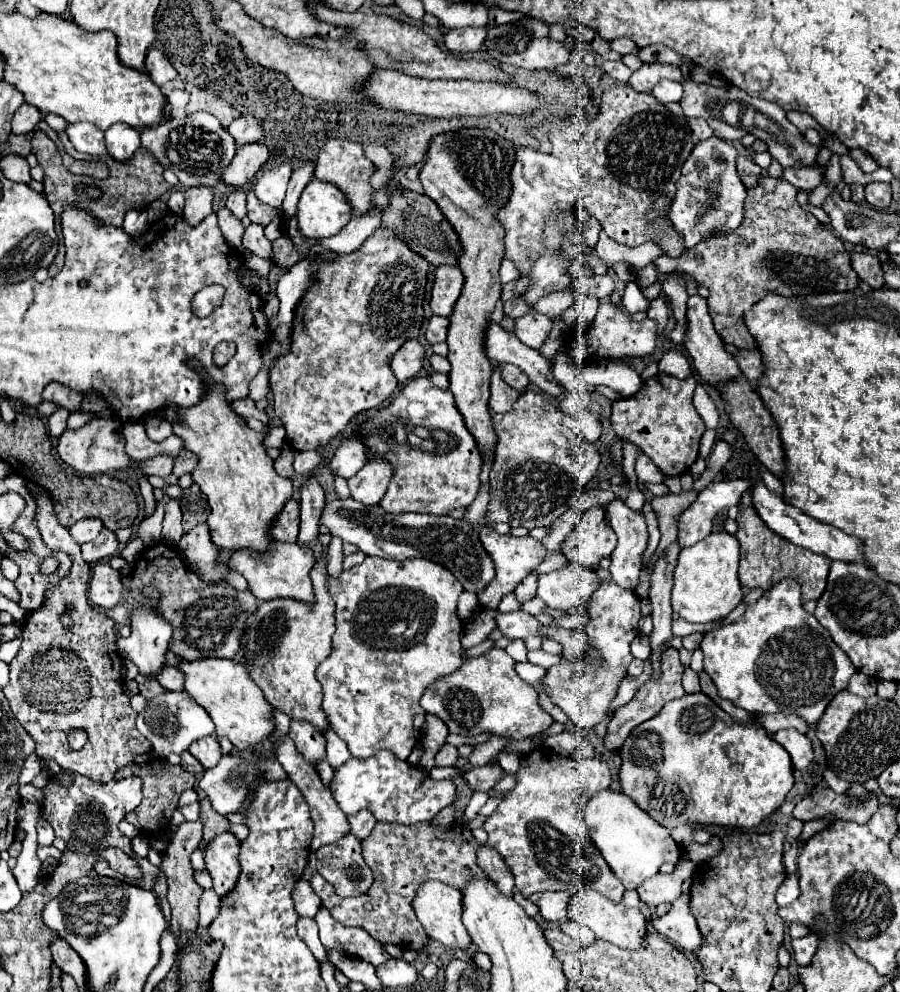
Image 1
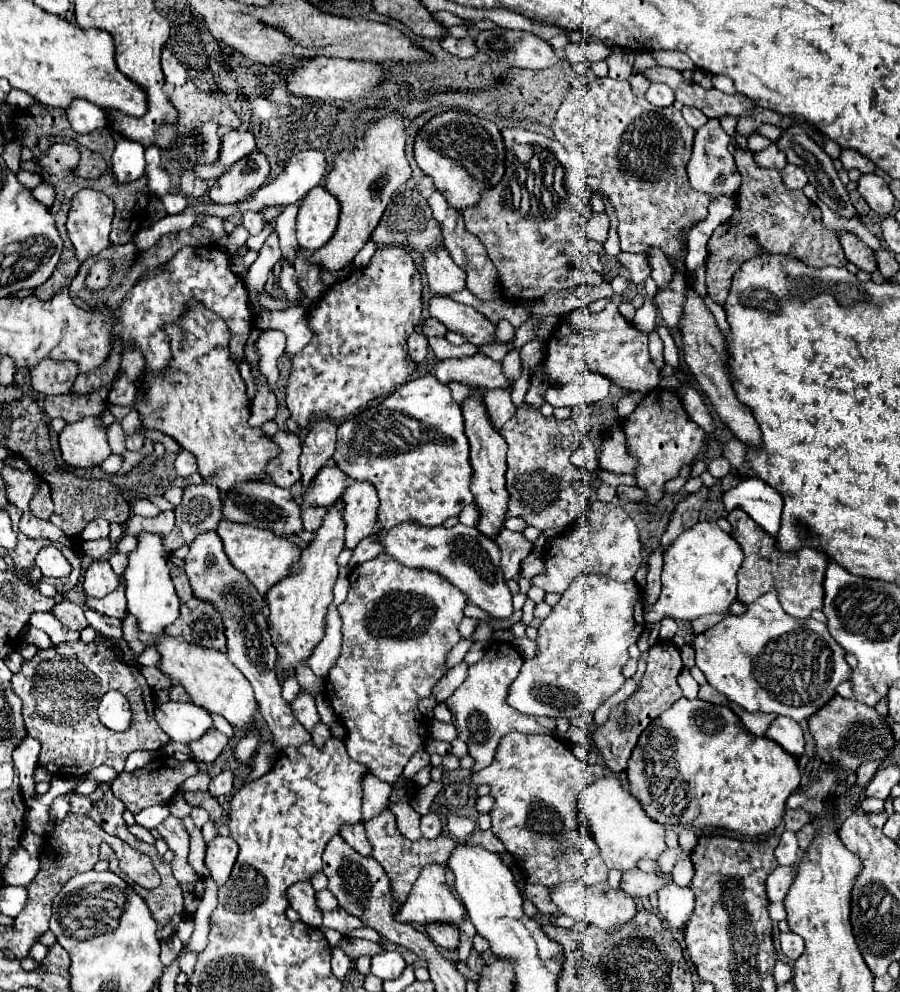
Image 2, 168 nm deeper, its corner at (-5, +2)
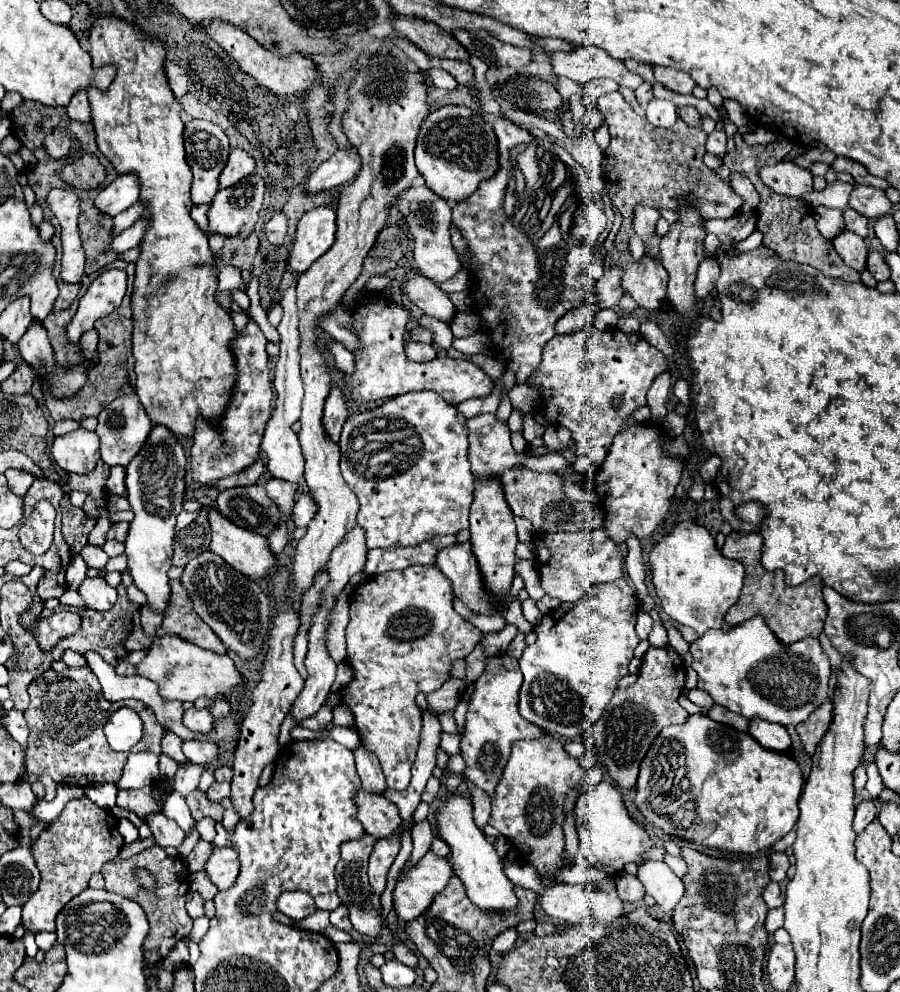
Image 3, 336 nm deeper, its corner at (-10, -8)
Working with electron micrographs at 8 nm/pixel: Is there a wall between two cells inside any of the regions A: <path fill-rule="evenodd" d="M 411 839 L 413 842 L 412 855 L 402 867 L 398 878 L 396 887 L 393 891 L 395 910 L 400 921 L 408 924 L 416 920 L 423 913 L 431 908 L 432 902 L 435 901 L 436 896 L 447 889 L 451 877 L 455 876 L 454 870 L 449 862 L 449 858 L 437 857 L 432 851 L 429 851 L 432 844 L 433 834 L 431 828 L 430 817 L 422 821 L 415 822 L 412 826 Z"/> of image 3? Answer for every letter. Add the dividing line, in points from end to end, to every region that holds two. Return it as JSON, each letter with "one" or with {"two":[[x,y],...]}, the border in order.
{"A":{"two":[[428,851],[413,865],[400,877]]}}

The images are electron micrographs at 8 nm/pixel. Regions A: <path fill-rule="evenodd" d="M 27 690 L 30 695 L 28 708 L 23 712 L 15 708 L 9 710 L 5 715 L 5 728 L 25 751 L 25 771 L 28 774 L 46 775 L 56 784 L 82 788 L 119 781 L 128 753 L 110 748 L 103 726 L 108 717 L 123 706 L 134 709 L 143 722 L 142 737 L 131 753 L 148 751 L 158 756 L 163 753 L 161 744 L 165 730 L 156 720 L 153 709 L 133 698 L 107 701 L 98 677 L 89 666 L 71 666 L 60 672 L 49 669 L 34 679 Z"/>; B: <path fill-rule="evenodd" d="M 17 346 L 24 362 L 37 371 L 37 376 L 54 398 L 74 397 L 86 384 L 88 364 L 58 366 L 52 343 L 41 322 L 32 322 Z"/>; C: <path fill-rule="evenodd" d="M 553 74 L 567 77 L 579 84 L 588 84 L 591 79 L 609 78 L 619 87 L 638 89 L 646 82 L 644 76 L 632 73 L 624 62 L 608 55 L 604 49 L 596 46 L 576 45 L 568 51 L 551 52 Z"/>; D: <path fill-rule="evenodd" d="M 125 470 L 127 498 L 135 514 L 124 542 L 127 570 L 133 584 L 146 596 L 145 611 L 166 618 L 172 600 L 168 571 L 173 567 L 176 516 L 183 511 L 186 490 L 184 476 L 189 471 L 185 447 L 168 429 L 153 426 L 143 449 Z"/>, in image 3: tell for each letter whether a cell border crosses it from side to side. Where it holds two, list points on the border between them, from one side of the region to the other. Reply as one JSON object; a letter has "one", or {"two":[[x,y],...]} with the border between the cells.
{"A":{"two":[[23,712],[28,729],[25,751]]},"B":"one","C":"one","D":"one"}

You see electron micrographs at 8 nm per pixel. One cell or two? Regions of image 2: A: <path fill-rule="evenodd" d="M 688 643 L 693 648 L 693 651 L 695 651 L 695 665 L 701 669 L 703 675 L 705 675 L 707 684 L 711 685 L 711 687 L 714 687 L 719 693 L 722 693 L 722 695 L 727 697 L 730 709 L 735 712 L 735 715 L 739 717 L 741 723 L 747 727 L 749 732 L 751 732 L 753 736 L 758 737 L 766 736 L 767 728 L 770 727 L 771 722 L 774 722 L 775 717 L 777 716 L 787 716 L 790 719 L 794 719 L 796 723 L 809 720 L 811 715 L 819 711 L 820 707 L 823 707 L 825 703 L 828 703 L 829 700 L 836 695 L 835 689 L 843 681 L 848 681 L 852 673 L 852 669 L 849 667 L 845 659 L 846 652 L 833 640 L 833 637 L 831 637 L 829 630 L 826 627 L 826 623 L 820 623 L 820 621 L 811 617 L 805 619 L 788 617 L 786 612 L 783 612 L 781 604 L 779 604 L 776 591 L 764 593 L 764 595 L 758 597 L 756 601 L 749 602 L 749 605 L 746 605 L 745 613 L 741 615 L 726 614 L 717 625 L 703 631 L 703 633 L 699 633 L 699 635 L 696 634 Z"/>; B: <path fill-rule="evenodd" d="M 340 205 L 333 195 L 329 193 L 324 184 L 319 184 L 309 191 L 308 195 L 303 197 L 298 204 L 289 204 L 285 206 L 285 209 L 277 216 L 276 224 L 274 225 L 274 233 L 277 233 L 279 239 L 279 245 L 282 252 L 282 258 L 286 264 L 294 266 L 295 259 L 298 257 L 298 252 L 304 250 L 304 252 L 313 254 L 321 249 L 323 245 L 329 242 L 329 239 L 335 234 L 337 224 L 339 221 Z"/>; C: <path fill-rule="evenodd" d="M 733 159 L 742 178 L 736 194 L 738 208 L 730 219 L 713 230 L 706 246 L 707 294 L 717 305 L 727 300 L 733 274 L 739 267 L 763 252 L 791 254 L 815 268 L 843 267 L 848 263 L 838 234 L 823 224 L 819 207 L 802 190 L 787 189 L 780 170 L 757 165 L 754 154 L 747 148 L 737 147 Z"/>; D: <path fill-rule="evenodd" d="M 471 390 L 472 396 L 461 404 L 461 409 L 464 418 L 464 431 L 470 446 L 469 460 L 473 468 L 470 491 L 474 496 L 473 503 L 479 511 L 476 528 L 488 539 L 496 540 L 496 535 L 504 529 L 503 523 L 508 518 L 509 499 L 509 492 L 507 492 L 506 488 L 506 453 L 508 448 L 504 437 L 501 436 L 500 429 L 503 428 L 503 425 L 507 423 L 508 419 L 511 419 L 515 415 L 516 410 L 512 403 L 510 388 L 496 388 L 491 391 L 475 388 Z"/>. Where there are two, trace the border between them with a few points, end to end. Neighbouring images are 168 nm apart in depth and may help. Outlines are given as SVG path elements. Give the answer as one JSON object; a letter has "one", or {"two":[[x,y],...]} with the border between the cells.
{"A":{"two":[[728,702],[736,702],[750,712],[769,712],[778,715]]},"B":{"two":[[297,205],[295,238],[300,249]]},"C":"one","D":{"two":[[486,392],[481,397],[482,405],[488,420],[499,431]]}}

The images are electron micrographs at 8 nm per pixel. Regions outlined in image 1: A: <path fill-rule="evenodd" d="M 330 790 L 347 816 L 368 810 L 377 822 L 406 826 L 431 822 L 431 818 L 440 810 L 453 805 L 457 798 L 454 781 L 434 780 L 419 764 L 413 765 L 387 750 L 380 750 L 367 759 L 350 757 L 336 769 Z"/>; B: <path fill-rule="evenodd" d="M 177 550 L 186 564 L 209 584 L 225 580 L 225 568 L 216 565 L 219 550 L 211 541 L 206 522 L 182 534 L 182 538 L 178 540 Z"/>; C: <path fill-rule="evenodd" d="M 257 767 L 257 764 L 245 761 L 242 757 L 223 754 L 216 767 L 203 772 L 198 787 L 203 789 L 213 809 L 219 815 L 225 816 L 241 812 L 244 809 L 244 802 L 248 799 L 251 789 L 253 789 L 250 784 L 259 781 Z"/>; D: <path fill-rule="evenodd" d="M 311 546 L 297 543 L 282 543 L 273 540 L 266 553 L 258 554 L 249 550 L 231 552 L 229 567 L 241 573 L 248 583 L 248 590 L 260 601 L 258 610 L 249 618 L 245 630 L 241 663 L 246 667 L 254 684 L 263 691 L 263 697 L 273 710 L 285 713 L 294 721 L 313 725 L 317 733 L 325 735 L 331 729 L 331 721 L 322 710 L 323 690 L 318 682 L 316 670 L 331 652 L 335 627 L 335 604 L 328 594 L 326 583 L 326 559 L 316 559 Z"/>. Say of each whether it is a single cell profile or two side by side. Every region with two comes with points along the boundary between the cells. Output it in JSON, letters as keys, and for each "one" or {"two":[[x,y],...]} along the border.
{"A":"one","B":"one","C":"one","D":{"two":[[317,559],[309,571],[314,593],[312,604],[305,604],[289,597],[260,601]]}}

